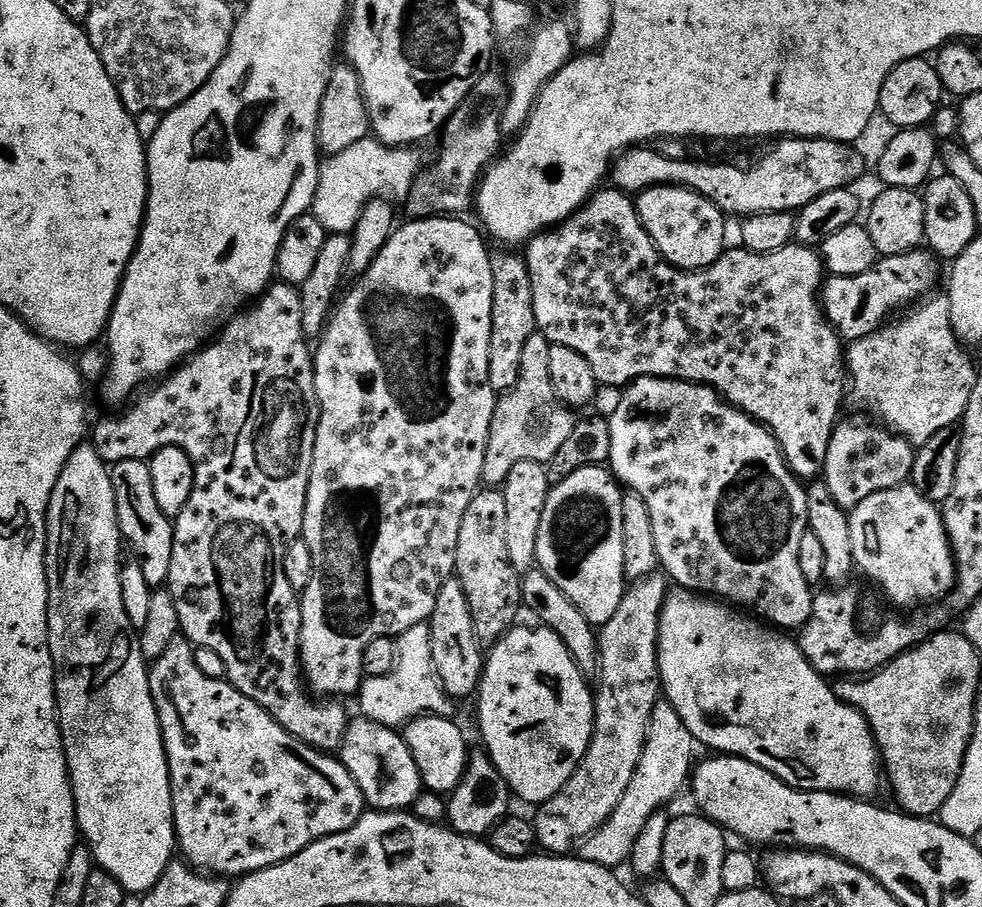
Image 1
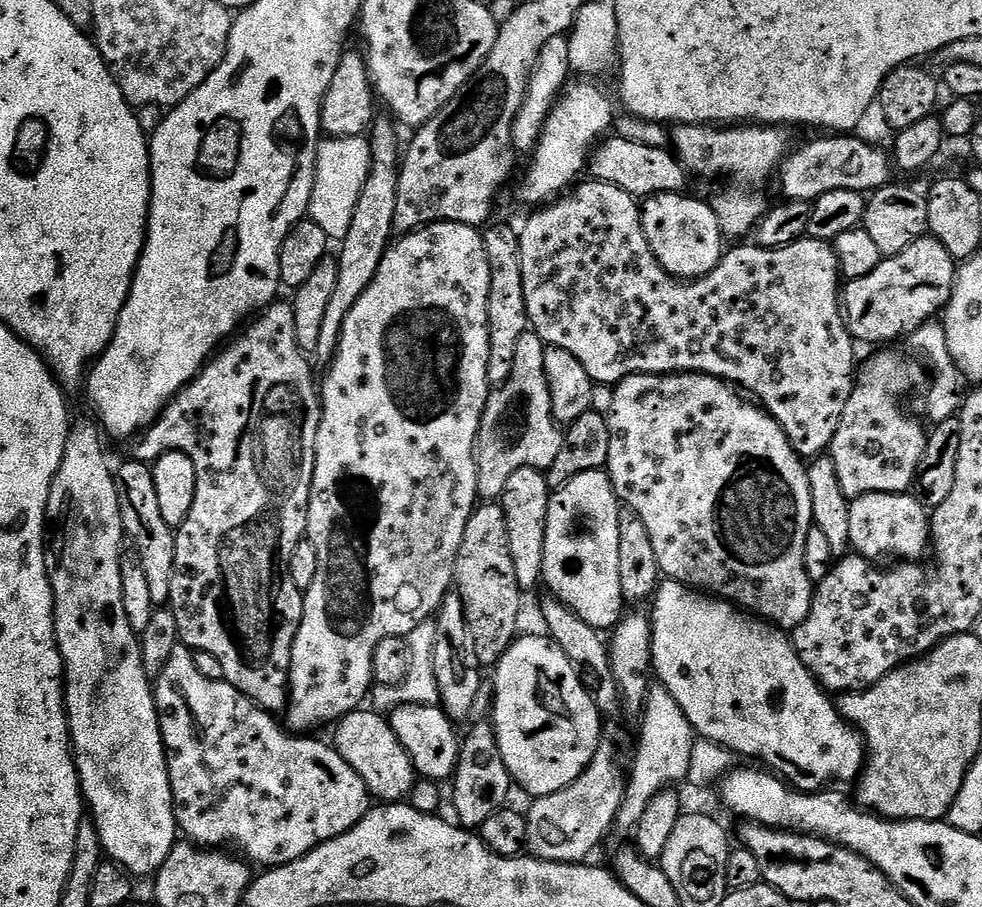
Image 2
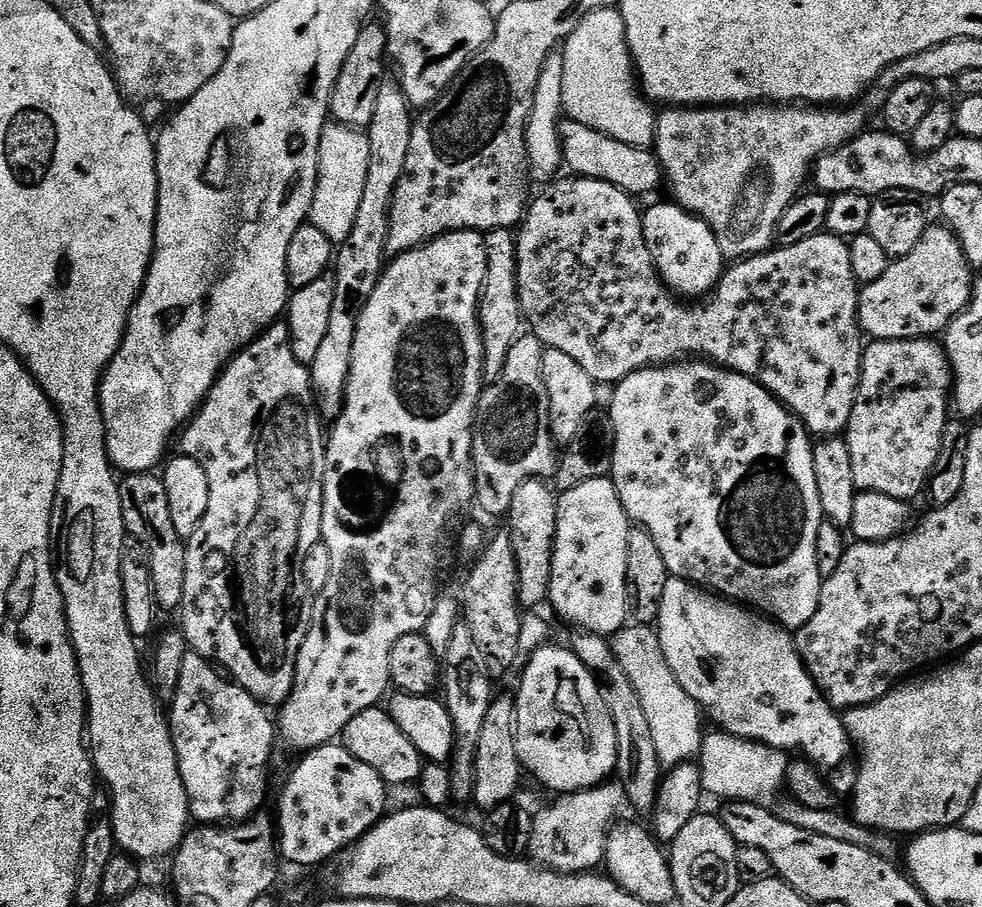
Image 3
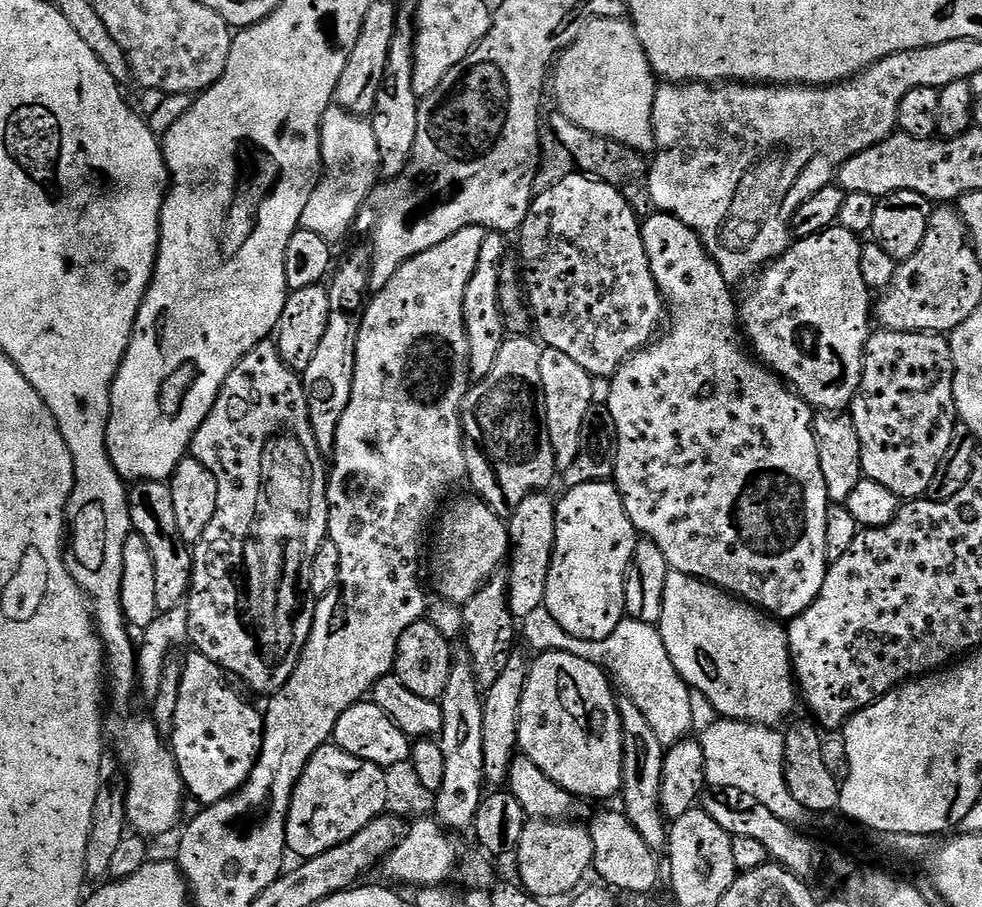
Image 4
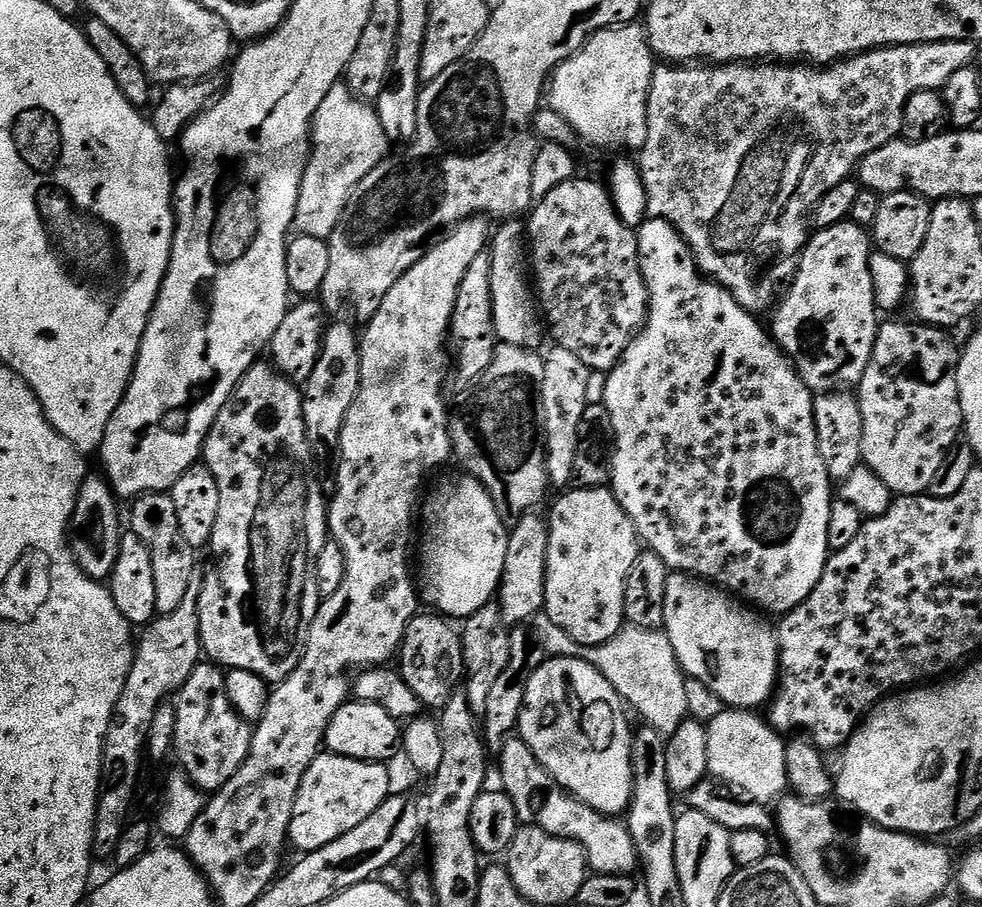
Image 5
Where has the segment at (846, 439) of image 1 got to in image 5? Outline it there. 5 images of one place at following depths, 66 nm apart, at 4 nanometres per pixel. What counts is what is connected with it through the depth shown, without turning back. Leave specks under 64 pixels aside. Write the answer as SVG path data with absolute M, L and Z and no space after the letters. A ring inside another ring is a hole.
M911 323L877 327L868 374L858 385L863 463L893 494L904 498L927 493L946 450L961 439L964 423L958 394L958 344L956 348L945 329Z

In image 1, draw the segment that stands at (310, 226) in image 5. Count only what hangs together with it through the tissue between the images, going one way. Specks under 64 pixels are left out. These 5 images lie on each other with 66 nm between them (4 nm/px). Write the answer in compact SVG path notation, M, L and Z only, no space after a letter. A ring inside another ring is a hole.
M375 138L350 146L346 160L348 176L321 175L310 209L311 215L316 216L318 222L322 222L322 226L330 234L352 233L364 208L381 194L397 201L400 199L400 202L407 201L412 184L422 171L422 163L420 164L420 156L416 150L408 146L389 148Z

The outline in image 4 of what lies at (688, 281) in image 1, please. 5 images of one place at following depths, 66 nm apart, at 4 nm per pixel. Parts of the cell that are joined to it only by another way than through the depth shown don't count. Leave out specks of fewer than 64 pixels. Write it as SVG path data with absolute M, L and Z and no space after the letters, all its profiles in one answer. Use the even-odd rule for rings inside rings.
M573 170L568 173L566 178L562 178L558 182L554 182L549 188L535 193L530 210L526 214L526 222L522 222L518 233L518 239L520 239L518 268L522 273L524 294L530 320L534 325L534 332L536 328L537 333L535 332L535 335L542 341L544 348L562 350L562 354L574 358L574 362L578 362L578 366L582 366L582 370L586 370L594 378L615 376L616 371L635 352L639 352L641 348L647 348L649 344L653 343L654 337L661 331L660 319L663 321L666 316L664 300L660 296L658 286L654 282L654 274L650 270L650 258L646 258L646 246L642 242L642 230L640 229L641 217L636 217L631 202L620 192L623 191L615 184L607 184L605 180L597 180L595 176L585 176L583 172ZM833 226L826 229L825 232L819 232L817 236L807 236L801 240L796 240L795 243L784 251L783 256L780 256L777 260L773 260L756 278L756 285L749 290L748 297L744 301L741 299L738 304L738 324L742 329L742 336L746 341L747 347L754 353L755 359L759 360L765 368L776 373L811 408L819 410L824 414L843 413L851 405L852 400L856 396L856 391L860 388L862 378L866 374L864 370L864 351L868 345L868 338L874 331L874 296L868 287L866 278L862 278L861 237L854 235L850 230L846 230L845 228Z

